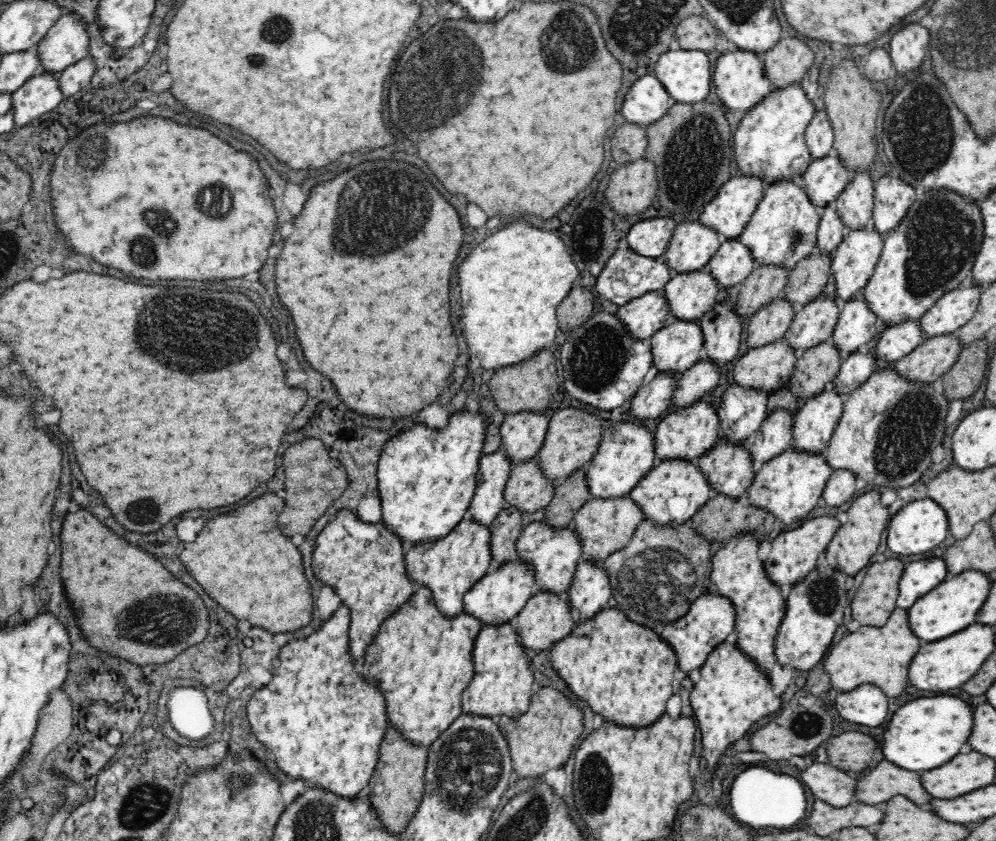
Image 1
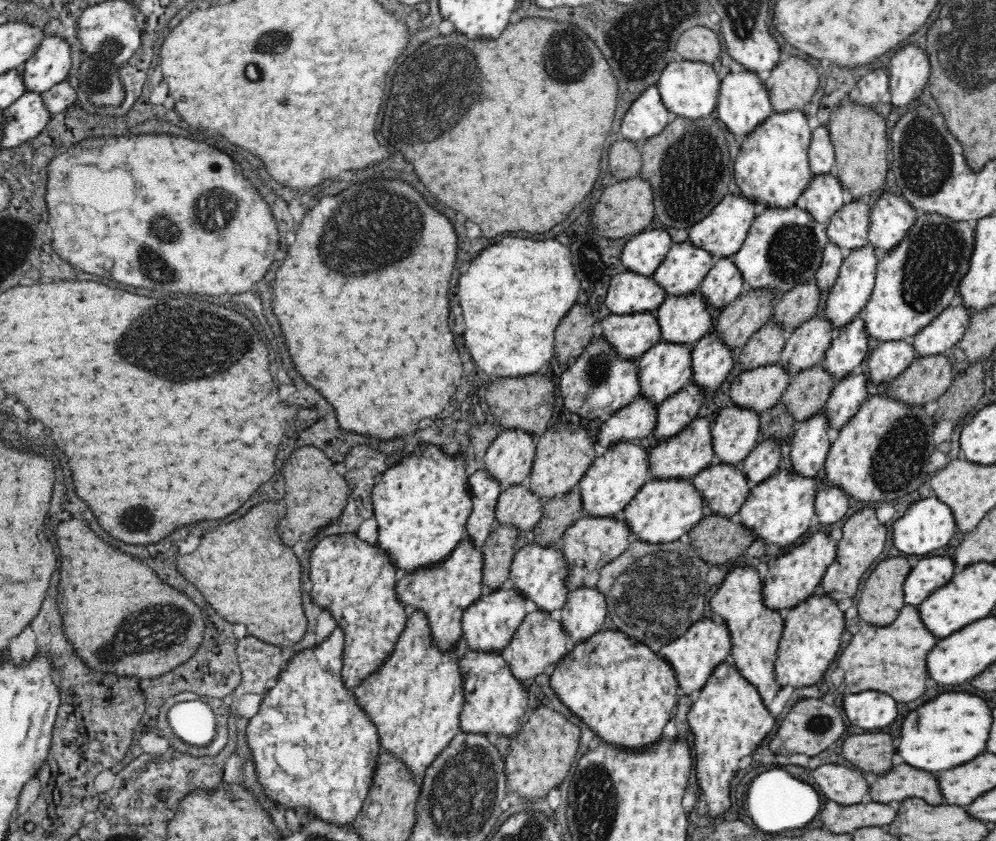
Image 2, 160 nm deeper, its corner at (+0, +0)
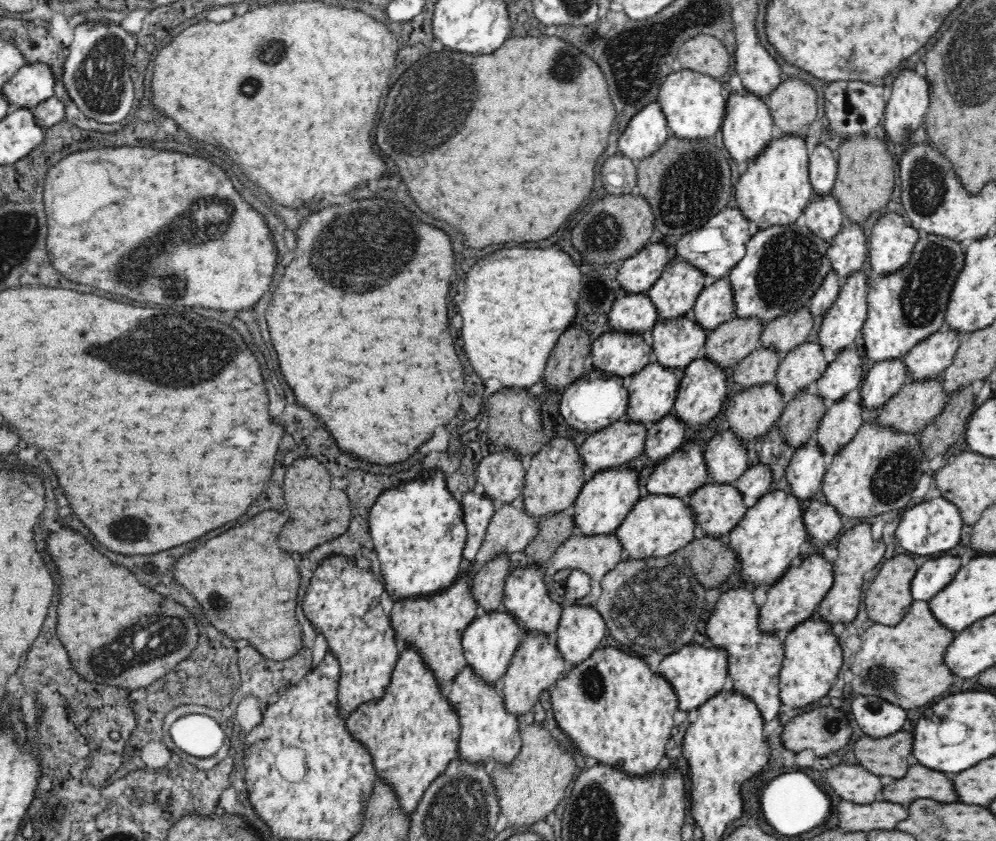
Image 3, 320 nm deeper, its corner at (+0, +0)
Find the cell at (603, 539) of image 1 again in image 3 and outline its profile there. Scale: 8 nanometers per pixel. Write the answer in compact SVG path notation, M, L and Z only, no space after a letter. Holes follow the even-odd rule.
M575 534L568 540L565 540L556 549L556 552L552 554L548 562L540 565L540 569L542 572L544 572L544 574L542 574L542 581L544 582L544 585L546 585L550 599L553 602L556 602L556 604L560 605L561 608L564 609L565 607L573 606L575 604L576 606L588 606L589 608L596 608L596 604L598 604L598 599L601 595L602 579L613 568L616 568L616 565L622 560L624 560L622 545L620 545L620 541L618 541L615 534L598 535L593 537L582 537L582 535ZM564 568L579 568L590 576L592 590L588 596L585 596L583 599L580 599L577 602L572 602L572 600L568 601L567 598L562 598L562 596L558 596L558 594L554 594L554 592L552 592L552 588L550 588L552 576Z

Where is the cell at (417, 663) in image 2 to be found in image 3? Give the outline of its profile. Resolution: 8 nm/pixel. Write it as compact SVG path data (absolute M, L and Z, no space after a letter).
M407 648L399 655L392 680L382 699L375 703L364 703L346 720L348 733L363 746L372 757L376 778L388 783L396 793L396 801L410 818L428 787L448 768L452 760L459 757L460 721L450 703L442 698L433 673L424 665L414 649Z

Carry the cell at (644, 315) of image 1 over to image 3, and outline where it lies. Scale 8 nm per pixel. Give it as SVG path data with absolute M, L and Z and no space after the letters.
M608 331L591 344L592 370L621 379L636 376L653 359L648 336Z

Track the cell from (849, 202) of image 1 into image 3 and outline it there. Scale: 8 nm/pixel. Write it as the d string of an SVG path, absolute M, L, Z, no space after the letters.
M845 221L842 230L827 248L828 259L841 283L858 274L865 266L868 248L862 230L860 225Z

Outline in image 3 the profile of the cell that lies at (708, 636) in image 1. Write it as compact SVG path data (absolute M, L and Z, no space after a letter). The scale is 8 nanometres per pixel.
M684 645L678 652L664 657L657 666L657 674L672 685L678 699L678 710L690 712L724 690L728 672L728 653L716 647L704 648L700 645Z

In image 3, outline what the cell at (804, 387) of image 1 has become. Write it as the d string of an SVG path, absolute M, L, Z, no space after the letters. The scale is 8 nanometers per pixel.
M805 391L799 392L791 401L783 409L777 427L779 429L779 436L792 449L794 454L800 447L803 447L812 438L815 438L817 428L821 418L826 413L827 406L822 401L822 397L816 394L808 394Z

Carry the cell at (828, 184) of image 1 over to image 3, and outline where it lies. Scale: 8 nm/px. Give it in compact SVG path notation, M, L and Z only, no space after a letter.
M832 195L826 198L815 196L815 198L816 200L810 202L808 208L804 209L801 223L824 243L830 244L842 230L845 218L839 203Z

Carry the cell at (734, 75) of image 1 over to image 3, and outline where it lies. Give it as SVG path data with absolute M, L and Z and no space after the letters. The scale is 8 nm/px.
M734 93L727 98L720 146L724 146L730 159L738 164L756 162L760 154L772 144L772 140L780 140L780 138L782 138L781 130L776 127L768 107L760 97L752 93L748 96Z

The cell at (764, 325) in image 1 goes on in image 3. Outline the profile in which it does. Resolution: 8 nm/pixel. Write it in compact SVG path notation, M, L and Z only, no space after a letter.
M760 347L735 366L733 381L741 391L774 383L780 361L776 351Z

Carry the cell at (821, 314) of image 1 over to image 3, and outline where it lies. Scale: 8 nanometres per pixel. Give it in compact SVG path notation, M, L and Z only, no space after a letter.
M806 341L790 351L780 361L774 382L785 406L809 384L816 382L827 366L822 347L817 342Z

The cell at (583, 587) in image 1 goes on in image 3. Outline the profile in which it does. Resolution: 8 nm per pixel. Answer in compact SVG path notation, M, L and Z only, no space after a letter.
M575 604L562 609L561 614L556 646L564 662L574 668L601 647L607 627L596 608Z

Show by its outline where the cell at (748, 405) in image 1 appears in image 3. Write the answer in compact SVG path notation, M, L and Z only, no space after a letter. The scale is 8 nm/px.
M730 429L720 431L707 443L703 453L710 482L733 484L748 468L747 450Z

